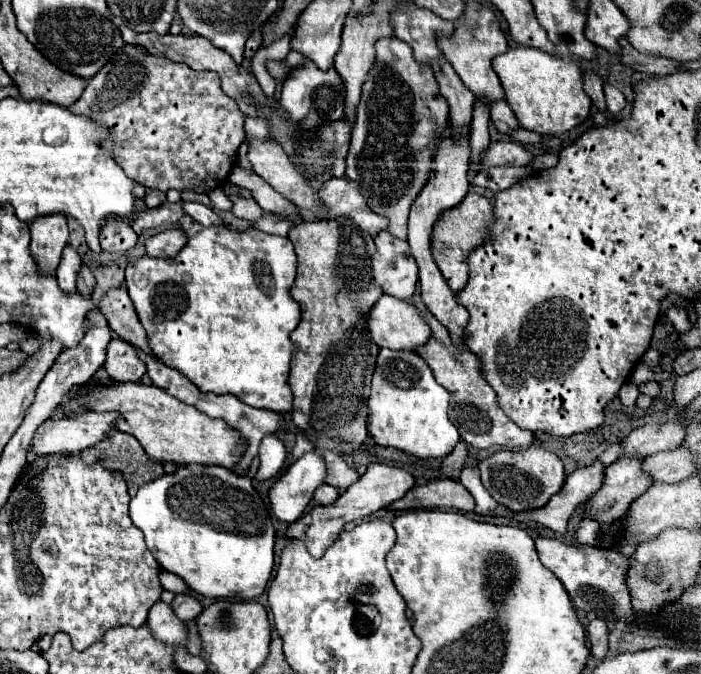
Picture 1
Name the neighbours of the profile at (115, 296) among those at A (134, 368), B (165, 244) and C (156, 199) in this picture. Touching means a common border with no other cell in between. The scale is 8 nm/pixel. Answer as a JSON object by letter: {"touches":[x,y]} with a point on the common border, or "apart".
{"A":{"touches":[125,340]},"B":"apart","C":"apart"}

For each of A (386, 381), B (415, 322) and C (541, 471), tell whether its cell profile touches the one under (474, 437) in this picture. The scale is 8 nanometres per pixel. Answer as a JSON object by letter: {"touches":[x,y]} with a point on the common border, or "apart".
{"A":{"touches":[445,389]},"B":{"touches":[431,331]},"C":{"touches":[518,447]}}

